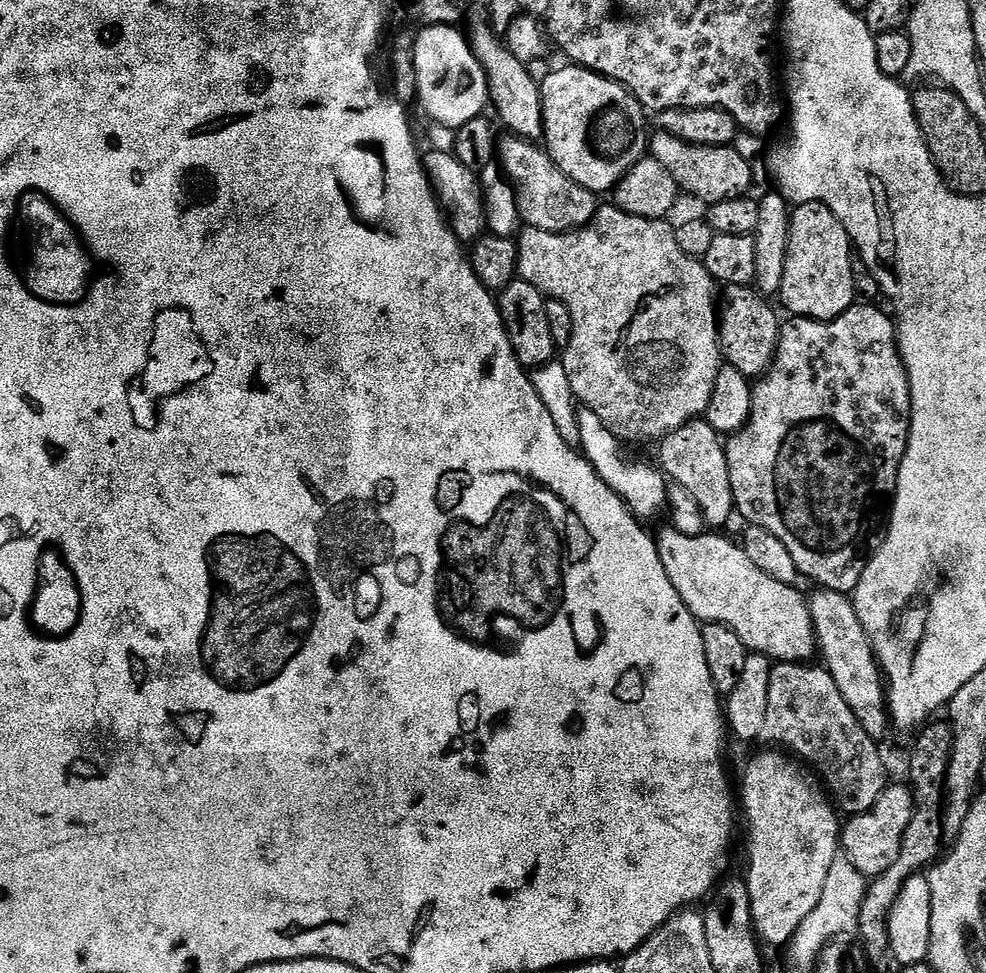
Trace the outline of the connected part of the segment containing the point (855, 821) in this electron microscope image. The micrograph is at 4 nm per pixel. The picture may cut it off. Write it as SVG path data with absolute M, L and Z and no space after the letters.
M893 783L885 788L884 793L874 802L874 806L865 812L855 813L852 820L842 828L842 852L851 864L860 871L865 878L875 878L898 858L906 828L914 823L912 817L912 804L914 805L914 792L911 787Z

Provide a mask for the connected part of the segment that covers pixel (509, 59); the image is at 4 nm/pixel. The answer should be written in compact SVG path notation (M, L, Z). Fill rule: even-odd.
M479 18L466 32L469 47L476 55L479 71L488 79L488 98L491 107L496 107L502 123L508 127L511 135L521 140L540 142L544 139L544 119L542 118L542 102L540 101L540 85L530 78L528 65L518 62L514 54L510 54L505 41L493 32L487 19Z

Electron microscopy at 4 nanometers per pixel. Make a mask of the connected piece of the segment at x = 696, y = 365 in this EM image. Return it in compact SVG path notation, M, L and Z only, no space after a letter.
M615 206L597 207L596 216L585 228L577 228L574 232L546 232L537 228L525 227L519 233L517 248L517 273L519 279L530 282L545 297L566 302L570 310L570 318L574 318L574 334L568 347L563 349L562 361L566 368L570 386L575 399L583 407L589 408L602 420L606 427L621 442L629 440L632 444L648 444L666 439L670 433L677 432L697 418L703 417L708 410L710 394L714 394L714 382L722 367L720 354L720 325L718 323L718 285L710 273L704 269L697 257L687 256L678 246L676 229L667 219L646 220L630 216Z

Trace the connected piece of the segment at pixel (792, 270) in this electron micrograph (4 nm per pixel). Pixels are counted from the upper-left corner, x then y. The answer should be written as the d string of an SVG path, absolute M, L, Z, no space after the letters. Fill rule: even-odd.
M801 204L793 207L790 212L790 234L788 235L788 253L786 254L786 270L782 274L782 286L778 293L791 315L805 320L833 320L842 315L845 310L857 303L855 278L851 264L854 259L854 249L844 228L830 209L824 204Z

